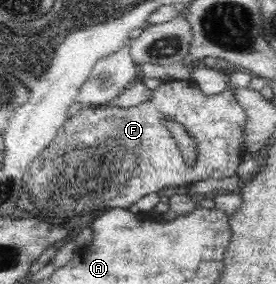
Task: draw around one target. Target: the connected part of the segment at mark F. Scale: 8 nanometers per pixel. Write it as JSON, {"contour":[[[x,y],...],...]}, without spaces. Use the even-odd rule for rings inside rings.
{"contour":[[[173,79],[170,82],[162,83],[154,91],[151,91],[149,98],[146,98],[144,103],[139,103],[129,108],[106,105],[82,107],[74,117],[70,117],[64,122],[64,125],[57,131],[57,137],[53,140],[53,143],[40,151],[40,155],[30,160],[30,168],[27,169],[27,172],[23,176],[23,185],[26,185],[23,188],[28,193],[28,199],[22,199],[22,203],[30,203],[30,209],[28,211],[34,213],[34,218],[42,221],[50,221],[52,217],[66,219],[66,217],[76,217],[82,211],[90,211],[90,213],[92,211],[100,211],[100,207],[122,207],[128,209],[145,195],[156,193],[160,189],[166,189],[167,187],[179,188],[182,185],[187,187],[189,184],[196,183],[196,181],[206,181],[206,179],[234,177],[234,175],[237,175],[238,165],[240,165],[242,154],[245,151],[242,148],[242,141],[244,141],[244,123],[246,123],[246,112],[244,112],[244,108],[238,103],[238,100],[233,96],[233,93],[228,87],[218,93],[218,95],[208,97],[203,94],[198,84],[192,79]],[[168,121],[173,121],[173,123],[180,125],[181,129],[184,129],[185,133],[188,133],[188,137],[192,138],[193,143],[195,143],[195,156],[191,164],[186,162],[180,150],[180,144],[172,134],[170,128],[168,128],[168,124],[166,124]]]}

